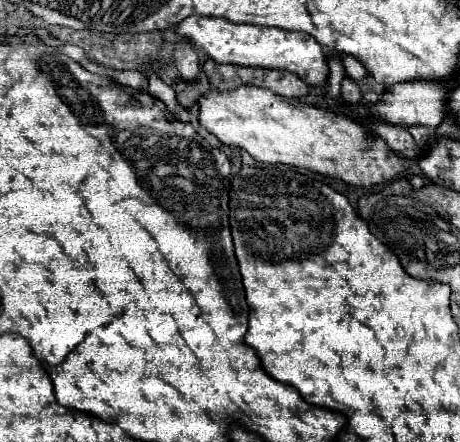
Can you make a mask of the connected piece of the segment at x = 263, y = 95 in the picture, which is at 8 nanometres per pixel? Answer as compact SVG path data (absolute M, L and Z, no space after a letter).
M241 84L225 92L209 90L199 96L197 106L199 124L207 132L223 146L247 150L257 162L307 168L359 187L387 182L405 168L401 158L381 138L367 134L367 130L351 118L295 98L283 98L267 88Z

